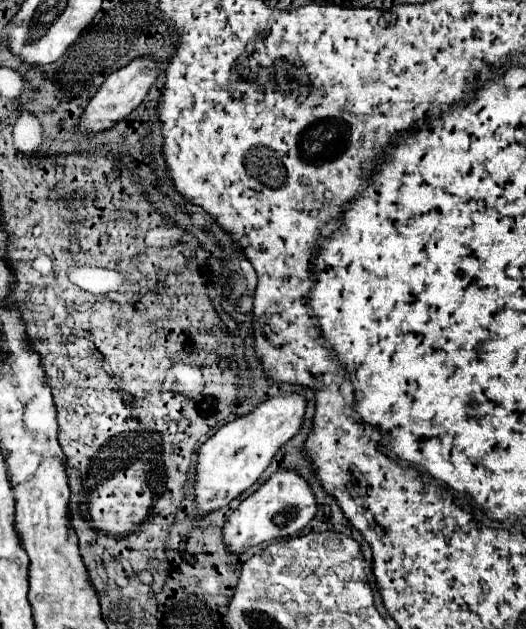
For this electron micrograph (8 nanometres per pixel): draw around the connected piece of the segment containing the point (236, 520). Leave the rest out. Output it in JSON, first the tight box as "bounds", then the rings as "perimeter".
{"bounds":[221,470,317,554],"perimeter":[[[281,470],[275,472],[265,484],[259,486],[257,492],[253,492],[249,498],[245,498],[239,504],[239,508],[227,518],[221,540],[227,552],[241,554],[251,546],[297,534],[313,520],[315,512],[317,512],[317,504],[309,484],[295,470]]]}

